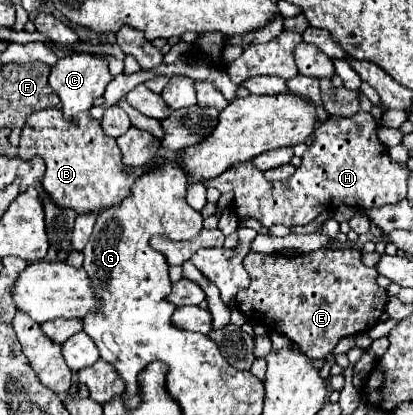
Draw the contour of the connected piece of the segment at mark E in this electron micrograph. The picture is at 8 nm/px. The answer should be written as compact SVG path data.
M318 249L296 257L248 253L244 267L252 283L236 295L238 311L272 333L288 335L310 359L322 359L346 335L366 333L388 303L386 289L376 285L378 271L366 267L356 249Z

